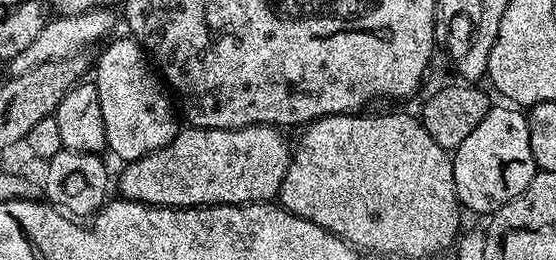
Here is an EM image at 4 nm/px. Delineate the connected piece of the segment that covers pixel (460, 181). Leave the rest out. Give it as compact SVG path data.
M499 103L487 112L485 119L477 123L477 128L472 131L453 151L453 183L457 187L460 206L472 209L475 213L490 215L497 212L505 203L517 199L521 191L529 187L535 178L537 166L533 159L533 147L529 143L529 123L527 113L522 108L512 107L507 103Z

